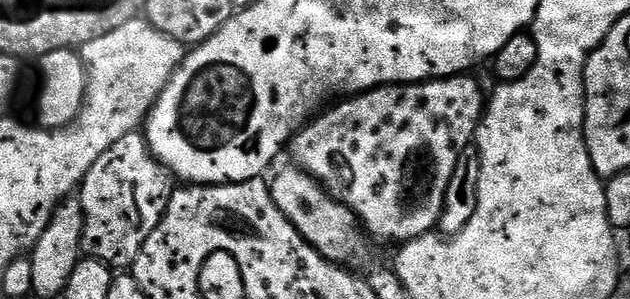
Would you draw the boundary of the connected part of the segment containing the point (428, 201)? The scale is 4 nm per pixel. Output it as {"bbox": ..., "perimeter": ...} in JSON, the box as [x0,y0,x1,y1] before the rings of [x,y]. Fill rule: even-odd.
{"bbox":[290,75,486,243],"perimeter":[[[461,75],[434,81],[421,81],[414,85],[383,85],[381,89],[371,89],[368,93],[357,93],[356,96],[333,104],[327,111],[312,118],[290,142],[292,157],[297,166],[311,175],[314,180],[326,189],[336,201],[341,201],[345,207],[352,210],[362,222],[362,228],[373,242],[396,241],[403,243],[413,241],[424,233],[431,233],[440,224],[440,215],[446,197],[446,187],[450,185],[450,175],[454,175],[454,167],[458,165],[458,155],[473,144],[476,129],[480,125],[481,116],[486,108],[486,93],[480,90],[478,82],[472,75]]]}

